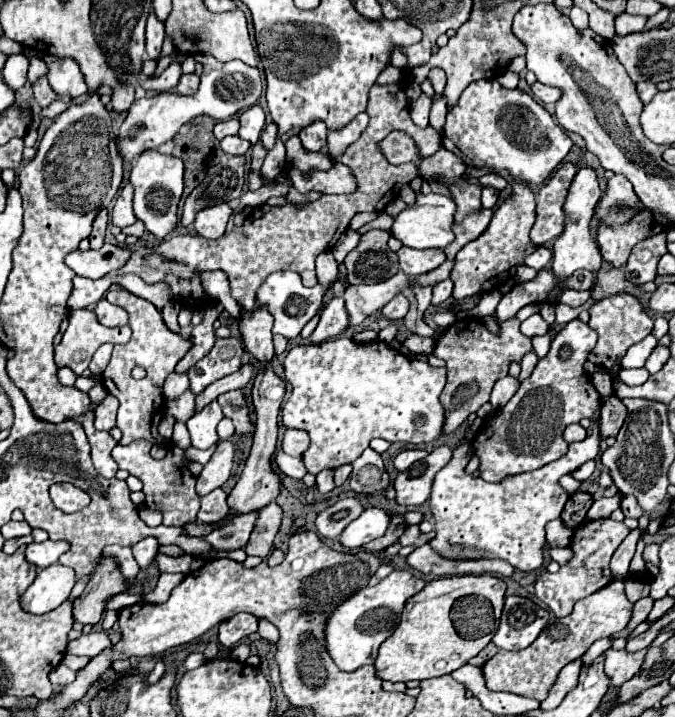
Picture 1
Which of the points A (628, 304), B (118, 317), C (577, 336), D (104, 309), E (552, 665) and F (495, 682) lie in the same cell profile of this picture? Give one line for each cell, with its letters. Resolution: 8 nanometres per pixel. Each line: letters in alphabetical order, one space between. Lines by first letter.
A
B D
C
E F

